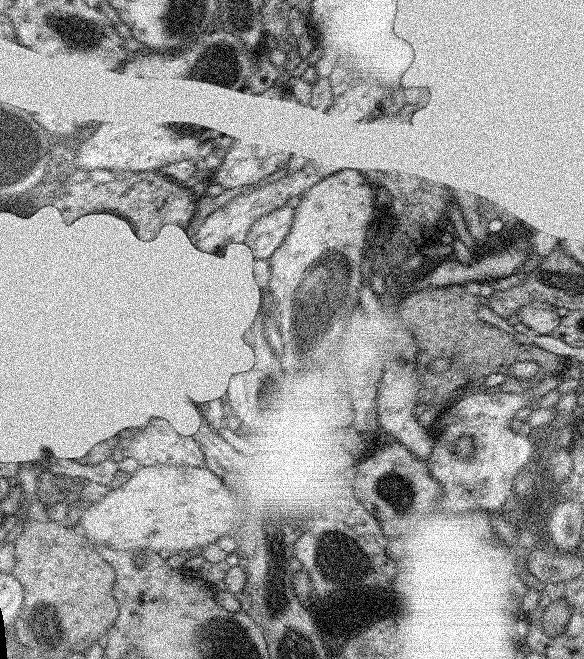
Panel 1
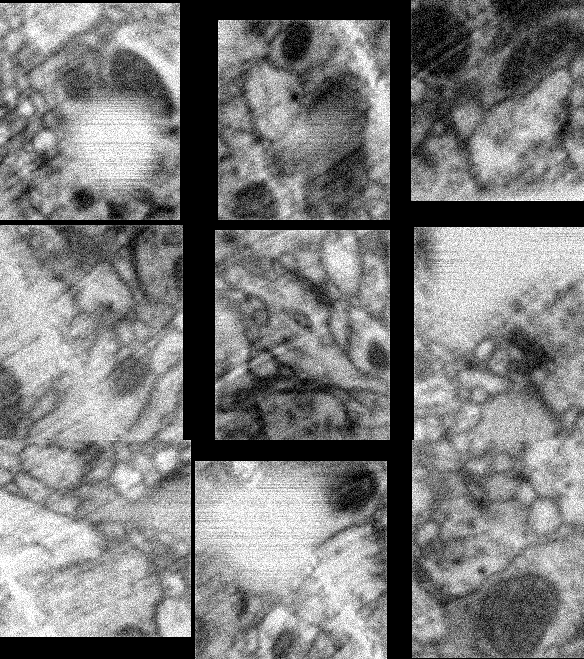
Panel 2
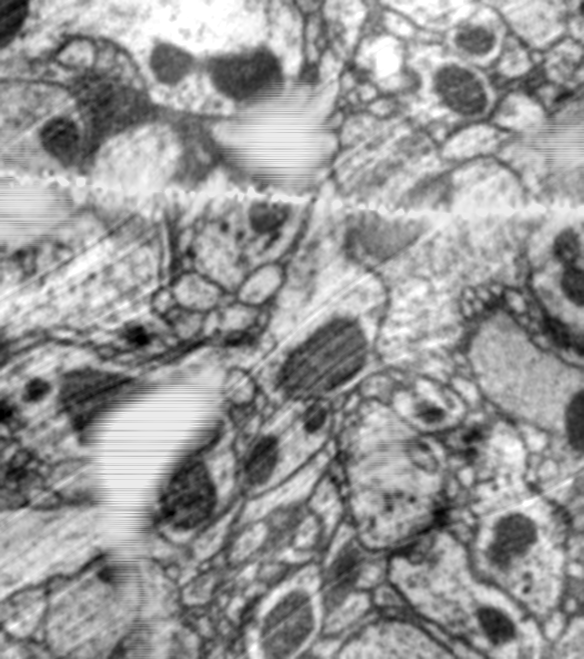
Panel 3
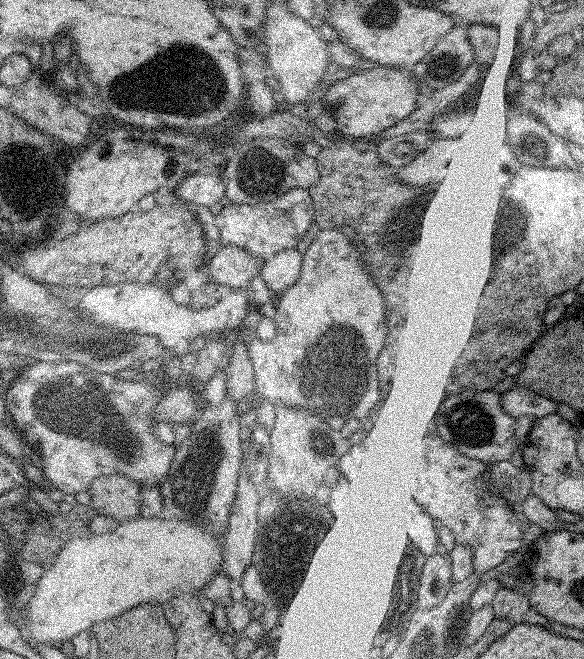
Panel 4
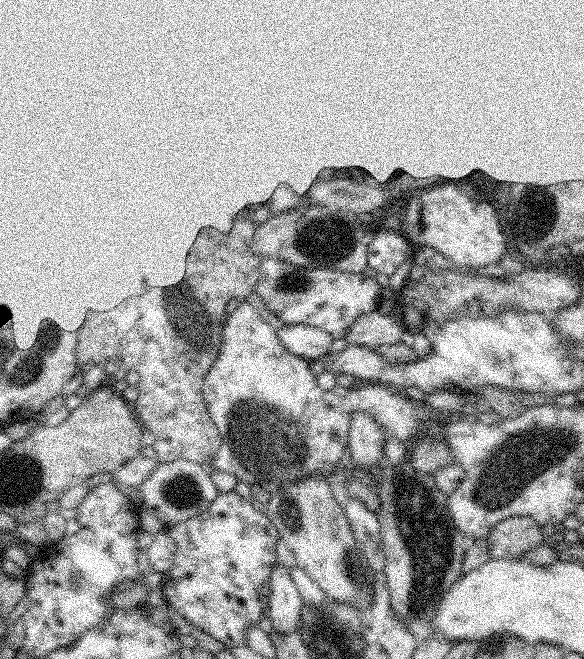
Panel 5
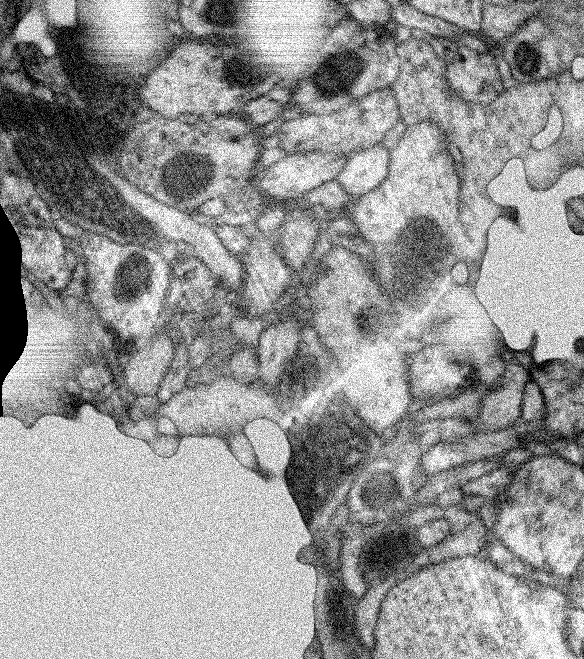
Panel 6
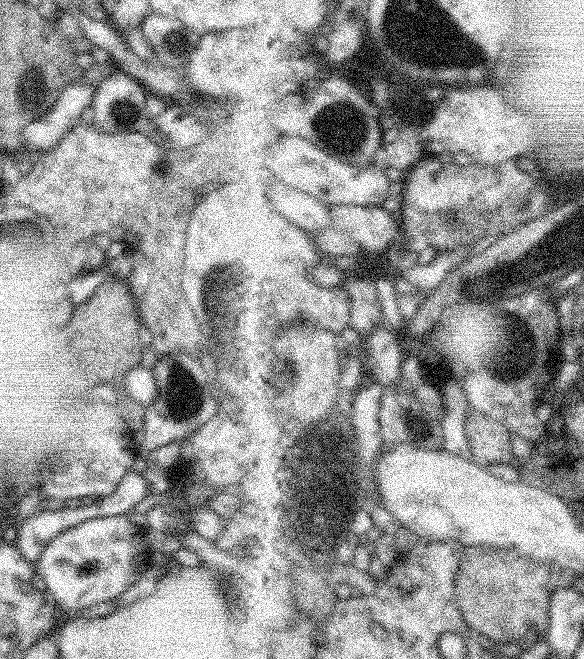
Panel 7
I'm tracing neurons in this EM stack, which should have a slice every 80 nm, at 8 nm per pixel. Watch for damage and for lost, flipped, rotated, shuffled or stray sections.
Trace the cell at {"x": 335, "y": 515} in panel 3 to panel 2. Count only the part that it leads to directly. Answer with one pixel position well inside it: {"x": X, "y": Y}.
{"x": 276, "y": 97}

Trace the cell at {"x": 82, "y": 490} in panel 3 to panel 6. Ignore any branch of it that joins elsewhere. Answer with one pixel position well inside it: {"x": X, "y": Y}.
{"x": 145, "y": 368}

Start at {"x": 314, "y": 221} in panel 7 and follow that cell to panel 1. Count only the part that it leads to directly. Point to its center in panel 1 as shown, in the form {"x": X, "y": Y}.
{"x": 267, "y": 233}

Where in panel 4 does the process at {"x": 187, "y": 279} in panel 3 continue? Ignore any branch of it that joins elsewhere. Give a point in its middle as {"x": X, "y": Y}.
{"x": 233, "y": 266}

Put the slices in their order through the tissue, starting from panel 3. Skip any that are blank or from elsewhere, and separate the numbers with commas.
3, 5, 4, 7, 6, 2, 1

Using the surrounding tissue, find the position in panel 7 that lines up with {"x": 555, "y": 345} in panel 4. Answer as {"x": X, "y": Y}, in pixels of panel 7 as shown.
{"x": 112, "y": 309}

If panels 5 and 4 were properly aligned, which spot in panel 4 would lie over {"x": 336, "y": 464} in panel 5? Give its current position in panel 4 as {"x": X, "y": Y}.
{"x": 268, "y": 409}

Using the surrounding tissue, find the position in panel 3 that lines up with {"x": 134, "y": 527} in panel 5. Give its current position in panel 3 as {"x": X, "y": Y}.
{"x": 469, "y": 462}

